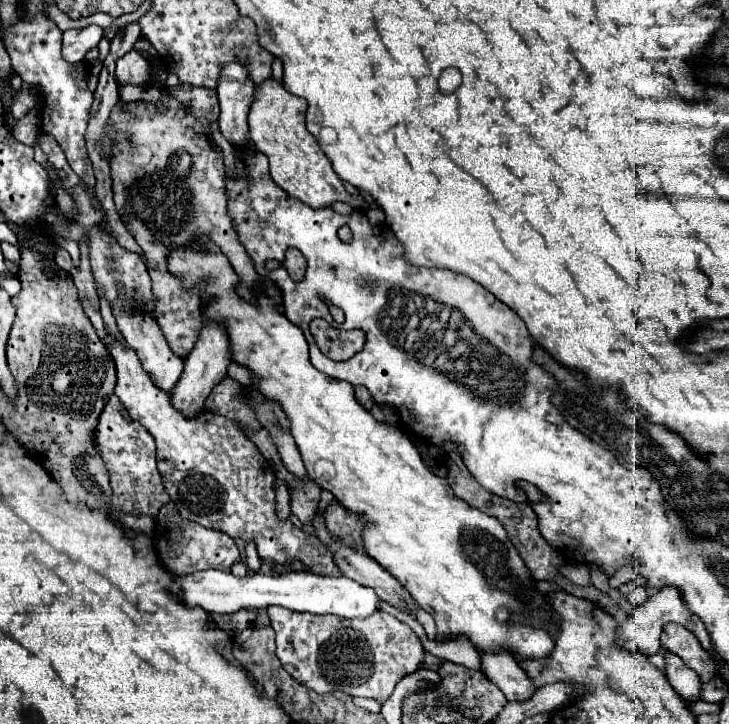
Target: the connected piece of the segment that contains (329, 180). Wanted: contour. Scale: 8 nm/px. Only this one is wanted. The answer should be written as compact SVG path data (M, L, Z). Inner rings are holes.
M272 78L268 84L256 86L248 116L250 140L262 154L268 156L272 180L290 196L302 200L312 208L326 208L336 200L348 202L350 194L346 192L342 180L336 176L328 156L318 146L318 140L306 130L304 114L306 100L286 92L284 86Z

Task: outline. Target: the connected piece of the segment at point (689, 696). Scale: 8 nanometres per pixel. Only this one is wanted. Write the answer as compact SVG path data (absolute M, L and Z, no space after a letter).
M664 652L664 656L666 656L666 678L670 680L672 688L678 692L678 696L684 698L684 702L688 702L688 704L702 700L700 678L680 660L680 656L676 656L672 652Z

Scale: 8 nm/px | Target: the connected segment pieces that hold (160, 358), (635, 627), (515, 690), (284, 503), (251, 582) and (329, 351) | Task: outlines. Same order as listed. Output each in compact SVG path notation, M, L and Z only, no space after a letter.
M124 292L118 294L118 302L112 306L112 312L114 312L114 318L116 318L116 324L118 324L118 330L122 332L122 336L126 338L126 342L136 350L144 370L152 376L152 380L164 390L164 392L172 392L176 380L180 378L182 374L182 368L184 368L184 362L180 358L174 356L174 352L168 348L164 336L162 336L162 330L158 328L156 320L152 316L144 316L144 312L132 312L130 308L132 300L128 300L128 296L124 296Z
M662 588L660 592L656 592L652 598L646 600L646 604L642 604L636 614L632 618L628 618L626 622L620 624L618 628L618 644L622 648L628 648L628 650L634 650L634 652L640 652L644 656L650 656L650 654L656 654L658 650L658 640L660 640L660 632L662 632L662 624L666 622L678 622L686 628L690 628L696 638L700 640L700 644L710 652L712 650L712 642L710 642L710 636L702 624L702 620L698 616L694 616L692 612L688 612L688 608L684 608L684 600L680 596L680 592L676 592L676 588Z
M478 652L482 662L482 672L496 682L496 686L504 692L508 700L528 700L532 692L532 682L526 672L516 664L510 652L496 652L496 656L488 652Z
M282 480L276 482L276 510L278 514L284 514L284 516L290 514L290 492L286 482Z
M204 570L188 576L178 576L176 582L184 588L184 602L188 606L200 606L206 612L216 614L232 614L246 608L268 608L268 606L284 606L294 612L310 612L310 614L334 614L340 618L368 618L374 610L378 610L380 598L372 588L360 586L358 582L344 576L316 576L312 572L284 572L278 576L266 574L250 574L238 578L234 574L226 574L220 570Z
M320 318L312 320L310 332L322 354L330 356L332 360L352 358L364 348L366 342L366 334L362 330L338 330Z

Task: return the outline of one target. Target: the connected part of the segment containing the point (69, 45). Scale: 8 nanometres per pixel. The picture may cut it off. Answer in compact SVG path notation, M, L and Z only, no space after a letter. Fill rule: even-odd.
M88 26L84 30L66 30L62 38L62 56L64 60L76 64L82 62L86 52L102 40L104 30L100 26Z

